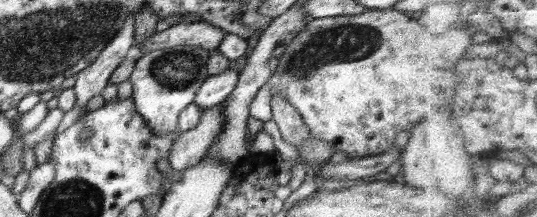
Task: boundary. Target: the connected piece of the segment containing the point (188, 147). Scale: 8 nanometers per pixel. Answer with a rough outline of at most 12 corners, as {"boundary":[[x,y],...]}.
{"boundary":[[221,103],[204,109],[168,153],[174,172],[202,162],[222,132]]}

